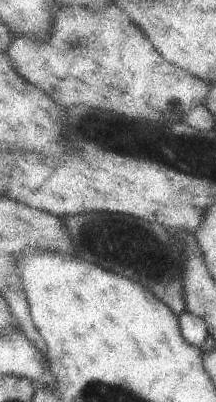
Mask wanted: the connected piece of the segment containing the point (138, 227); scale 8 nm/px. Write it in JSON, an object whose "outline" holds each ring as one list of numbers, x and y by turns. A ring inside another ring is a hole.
{"outline":[[78,213,66,215,62,221,68,223,80,257,138,281,173,308,178,317,189,311,185,289,186,247,182,247,171,229,134,216,110,213]]}

